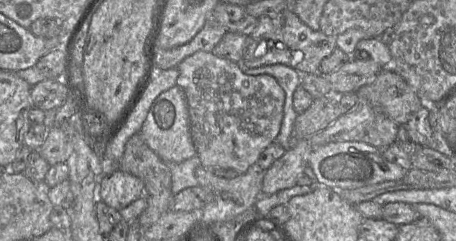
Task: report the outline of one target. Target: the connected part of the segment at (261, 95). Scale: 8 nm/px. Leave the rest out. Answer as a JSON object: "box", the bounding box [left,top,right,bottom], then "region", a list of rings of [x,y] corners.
{"box":[176,51,285,173],"region":[[[197,51],[177,65],[176,85],[183,89],[189,110],[192,142],[202,166],[210,172],[232,169],[245,173],[257,163],[262,151],[278,136],[284,117],[285,92],[271,75],[248,75],[233,61],[218,57],[212,52]]]}

